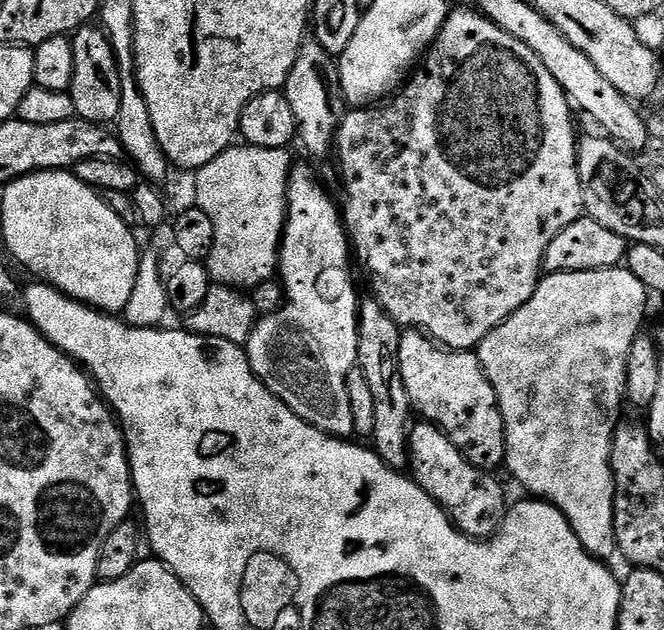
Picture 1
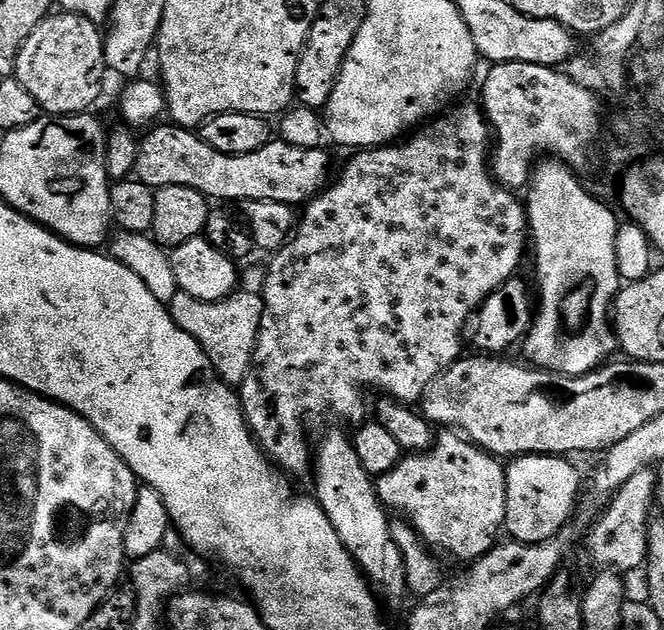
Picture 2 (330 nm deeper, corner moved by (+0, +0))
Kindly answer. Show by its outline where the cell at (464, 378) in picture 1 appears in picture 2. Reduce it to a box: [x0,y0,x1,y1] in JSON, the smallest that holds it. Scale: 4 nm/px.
[375,430,506,562]

